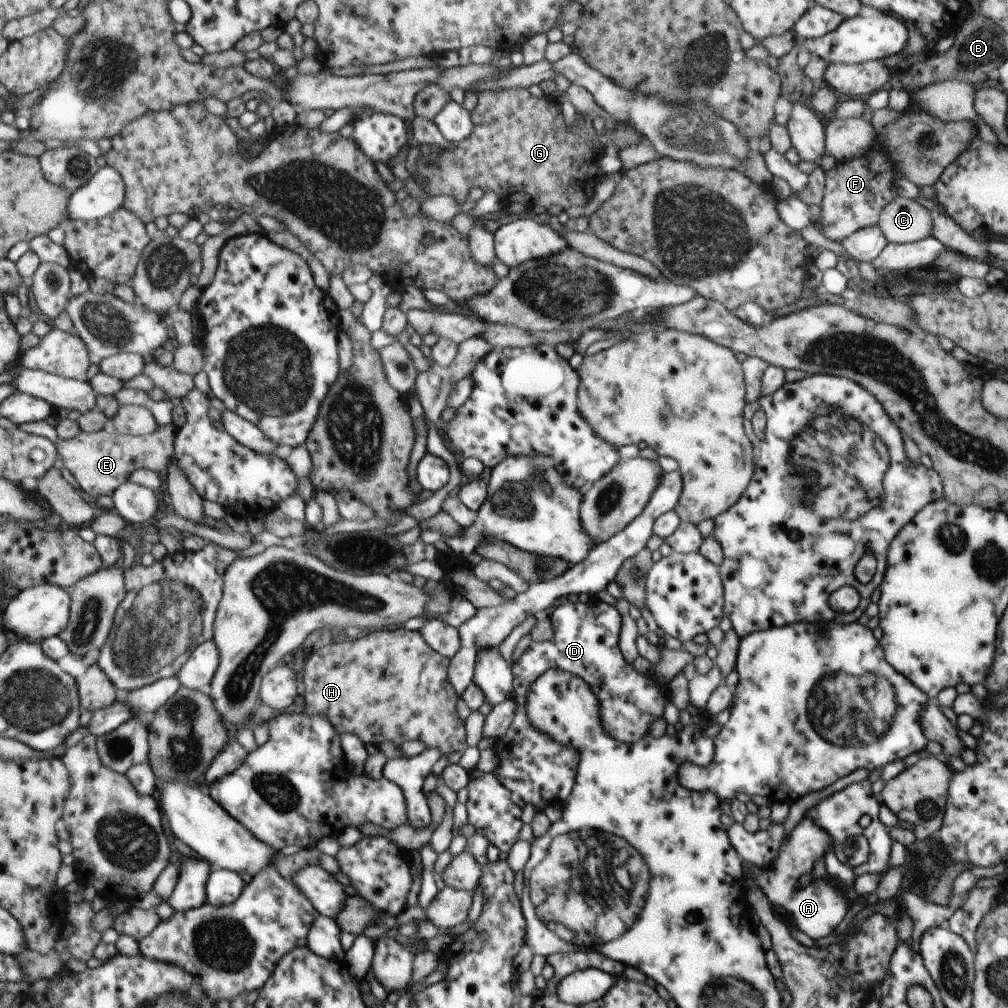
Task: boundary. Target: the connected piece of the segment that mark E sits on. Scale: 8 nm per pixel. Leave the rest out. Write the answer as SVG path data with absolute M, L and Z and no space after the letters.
M173 423L159 425L157 432L147 436L122 435L111 432L108 428L99 432L82 430L73 440L59 438L56 446L64 465L64 472L89 496L104 499L106 496L112 497L117 488L129 482L135 470L149 469L159 472L167 481L169 464L176 454L177 433L178 428Z

